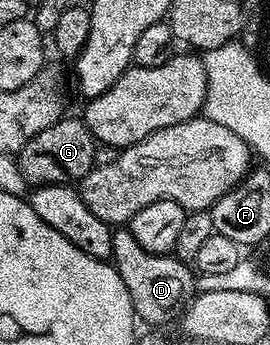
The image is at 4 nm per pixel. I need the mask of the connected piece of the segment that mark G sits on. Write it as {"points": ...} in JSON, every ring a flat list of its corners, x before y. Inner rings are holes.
{"points":[[62,116,60,121,51,123,39,135,35,135,21,148,21,173,27,180,38,185,73,185,80,183,95,167,99,157,99,143,91,135,80,116]]}

